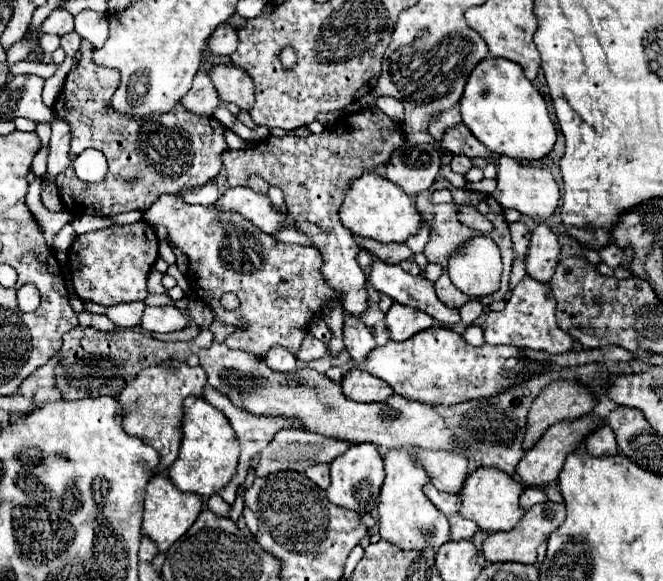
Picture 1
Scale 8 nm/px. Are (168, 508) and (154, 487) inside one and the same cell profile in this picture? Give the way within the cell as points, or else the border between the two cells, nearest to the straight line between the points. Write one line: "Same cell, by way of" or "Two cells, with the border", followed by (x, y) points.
Same cell, by way of (156, 499)

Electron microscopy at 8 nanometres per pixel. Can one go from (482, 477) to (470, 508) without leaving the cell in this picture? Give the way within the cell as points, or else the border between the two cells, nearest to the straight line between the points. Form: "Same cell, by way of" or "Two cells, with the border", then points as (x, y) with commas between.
Same cell, by way of (478, 498), (470, 504)

